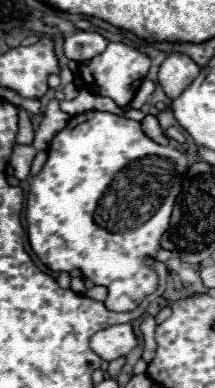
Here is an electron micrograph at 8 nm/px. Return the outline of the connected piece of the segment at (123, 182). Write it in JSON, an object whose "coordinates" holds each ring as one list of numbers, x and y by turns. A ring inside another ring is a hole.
{"coordinates":[[86,111,86,113,74,115,68,121,68,127,64,127,60,133,56,133,56,137,50,141,48,161,42,167,42,171,36,177,30,177,26,219,28,219,28,239,30,239,30,245,32,245,32,251,38,255,38,259,46,267,50,267,56,273,80,269,82,275,88,277,94,285,104,285,108,289,108,297,106,297,104,305,110,311,116,311,116,313,134,311,158,287,158,273,152,267,146,265,146,257,156,259,156,253,160,251,160,239,170,227,170,215,172,215,172,209,174,209,174,201,176,201,176,197,182,191,182,179,184,179,188,167,190,167,190,161,186,159,184,153,180,153,178,149,174,149,170,145,160,145,160,143,152,141,142,131,142,123,140,121,132,121,132,119,118,117,118,115,112,115,112,113,102,113,102,111]]}

